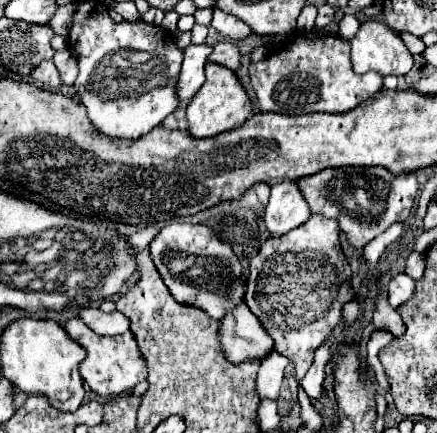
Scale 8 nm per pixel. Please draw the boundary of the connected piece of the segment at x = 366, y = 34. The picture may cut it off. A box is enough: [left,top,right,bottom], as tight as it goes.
[350,20,414,76]

